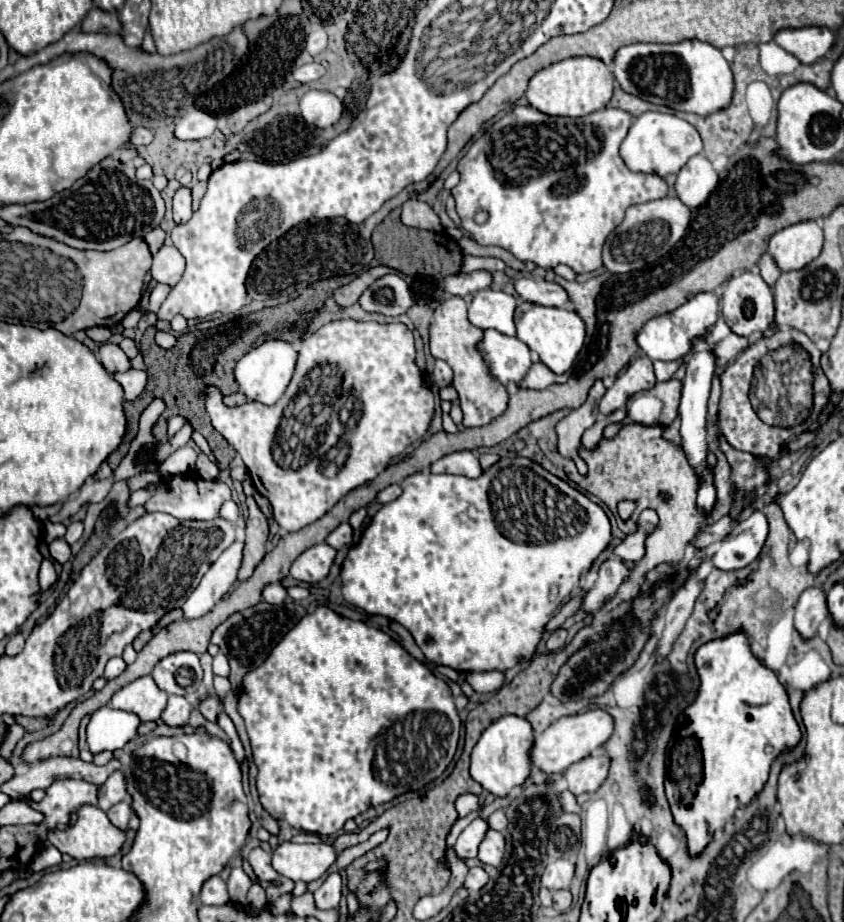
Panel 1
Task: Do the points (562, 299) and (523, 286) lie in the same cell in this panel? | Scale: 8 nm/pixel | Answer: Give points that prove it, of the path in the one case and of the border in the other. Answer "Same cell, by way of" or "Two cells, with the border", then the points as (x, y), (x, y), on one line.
Same cell, by way of (542, 297)

